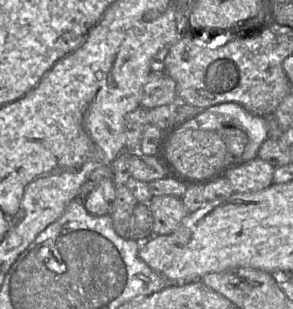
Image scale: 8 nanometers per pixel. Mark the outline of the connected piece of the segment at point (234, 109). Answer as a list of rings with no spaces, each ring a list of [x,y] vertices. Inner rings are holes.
[[[233,102],[217,104],[205,109],[205,111],[227,115],[236,119],[249,137],[249,142],[240,159],[247,162],[258,158],[261,145],[268,139],[266,122],[263,116],[253,115],[239,104]]]

